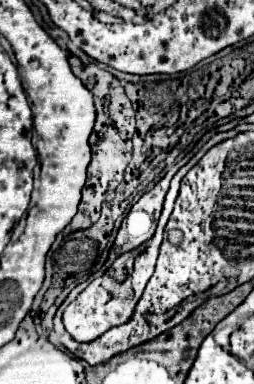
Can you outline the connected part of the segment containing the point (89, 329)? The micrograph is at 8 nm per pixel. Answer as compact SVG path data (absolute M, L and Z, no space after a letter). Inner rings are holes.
M180 178L170 184L170 190L166 194L164 208L162 208L162 214L160 214L160 220L158 220L156 234L144 244L144 250L142 252L138 252L138 250L136 252L126 252L126 254L118 256L114 260L114 266L110 266L110 270L106 270L104 276L92 280L86 286L86 290L80 292L78 298L66 306L66 310L62 314L62 322L64 322L66 330L68 330L68 334L72 338L76 338L78 342L90 342L90 340L98 338L100 334L104 334L108 328L128 322L128 318L132 316L132 310L134 310L136 302L140 300L140 296L144 292L144 286L146 286L146 282L150 280L150 276L154 272L158 248L160 248L160 242L162 242L162 232L164 232L164 226L166 226L168 216L172 212L174 200L178 196L178 182L180 182ZM122 270L124 270L124 280L120 282L116 278L116 272L122 272Z

